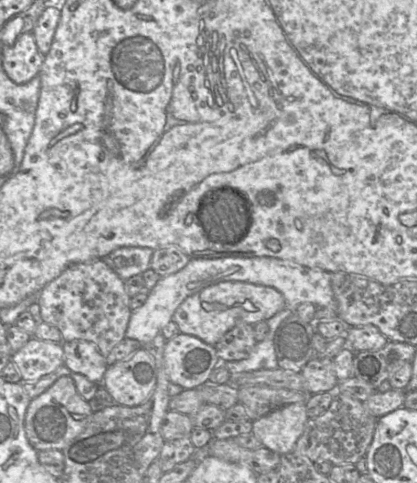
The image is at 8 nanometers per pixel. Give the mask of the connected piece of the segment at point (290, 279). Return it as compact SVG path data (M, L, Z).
M273 257L191 258L187 265L178 272L161 277L148 292L145 303L131 311L125 337L135 339L140 344L150 342L172 320L174 312L187 297L205 287L224 281L243 281L270 286L277 289L286 301L285 309L266 320L269 327L266 338L256 343L246 359L221 362L231 374L278 368L273 342L274 334L279 324L294 313L299 304L312 303L315 306L329 307L337 312L330 273L326 270Z

